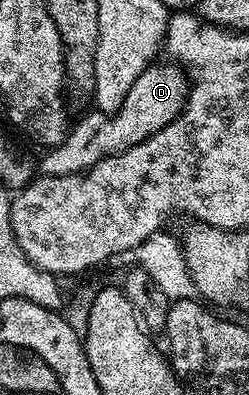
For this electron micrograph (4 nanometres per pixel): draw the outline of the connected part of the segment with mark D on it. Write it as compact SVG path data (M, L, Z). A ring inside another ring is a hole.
M152 64L128 88L128 96L120 104L120 108L114 114L105 114L97 108L91 109L91 114L86 114L78 123L69 127L66 139L59 146L49 147L42 158L41 173L45 176L68 176L69 174L82 174L85 170L91 170L100 160L104 160L113 154L124 152L136 144L140 144L146 138L152 137L157 130L163 130L176 116L186 108L186 97L190 94L190 82L182 73L183 67L178 64L170 66L158 66Z

